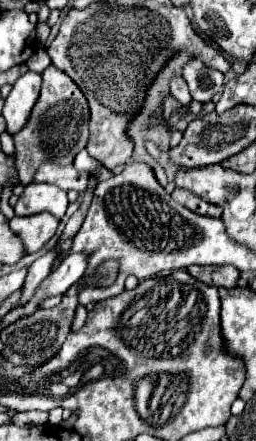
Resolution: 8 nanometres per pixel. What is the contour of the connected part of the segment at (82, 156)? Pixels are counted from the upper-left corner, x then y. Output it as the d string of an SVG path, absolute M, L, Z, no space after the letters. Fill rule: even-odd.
M82 149L78 155L76 155L76 159L74 159L74 167L78 169L78 171L88 171L88 173L92 173L96 167L100 167L98 163L94 163L94 159L86 153L86 149Z

